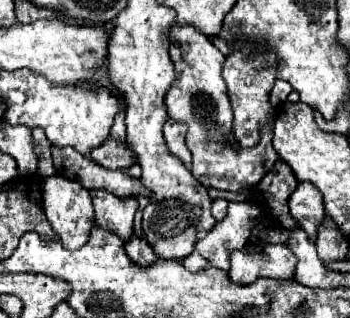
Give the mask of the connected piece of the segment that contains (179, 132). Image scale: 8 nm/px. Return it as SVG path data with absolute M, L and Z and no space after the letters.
M168 119L166 125L164 125L164 139L168 143L168 149L190 167L192 157L190 157L190 151L186 149L184 137L186 137L186 125L178 125L176 121Z

